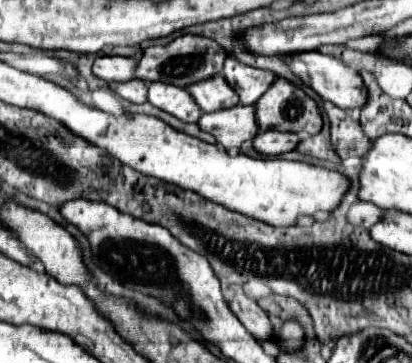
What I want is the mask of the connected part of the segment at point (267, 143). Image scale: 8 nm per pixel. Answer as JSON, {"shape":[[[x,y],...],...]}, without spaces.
{"shape":[[[263,131],[253,139],[253,147],[265,157],[277,157],[287,151],[293,151],[299,145],[297,133],[281,133],[281,131]]]}

